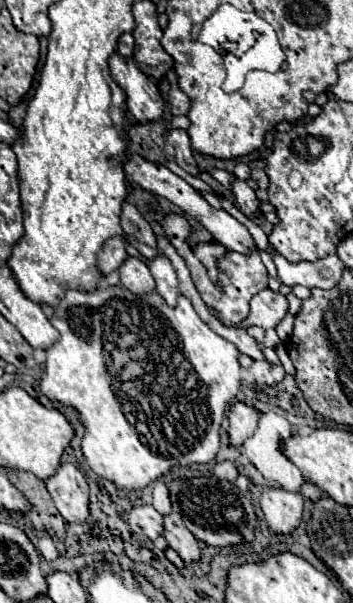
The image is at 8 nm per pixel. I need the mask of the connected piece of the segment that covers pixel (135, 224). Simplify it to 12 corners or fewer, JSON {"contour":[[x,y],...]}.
{"contour":[[124,204],[124,234],[156,248],[156,236],[136,206]]}

